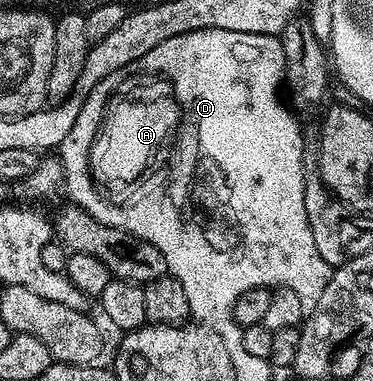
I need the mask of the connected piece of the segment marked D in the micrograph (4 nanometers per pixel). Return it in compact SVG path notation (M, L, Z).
M201 29L193 33L181 33L177 37L169 37L169 41L165 41L155 50L145 53L145 57L139 59L137 65L148 70L151 67L159 67L159 71L170 73L172 78L175 78L179 99L182 100L180 125L183 131L183 143L179 143L179 159L175 159L175 171L171 171L171 179L163 179L163 183L159 183L159 187L151 187L151 191L147 191L147 195L143 195L143 199L139 199L139 203L135 203L135 207L127 207L127 211L107 211L106 202L100 202L99 199L96 199L95 191L91 191L91 183L87 183L91 168L89 153L92 151L99 126L103 123L103 111L107 107L107 98L117 87L116 76L110 75L100 81L85 97L85 101L81 105L81 113L77 113L77 121L73 121L73 129L69 129L65 141L61 141L61 145L57 148L57 158L63 166L65 195L67 191L68 197L71 198L68 200L74 206L85 209L94 220L101 224L109 225L111 228L121 228L122 231L137 236L139 239L145 239L161 250L161 255L167 262L168 274L181 282L181 287L185 290L191 310L191 319L196 323L202 323L204 327L212 327L214 331L222 332L224 330L223 323L230 324L232 322L231 311L235 308L235 302L241 297L241 293L254 287L270 287L272 289L288 287L293 289L293 293L297 293L305 313L314 311L325 291L325 285L331 279L333 268L322 260L321 253L317 253L317 244L313 241L313 232L310 231L309 221L305 217L303 135L299 132L298 121L291 116L292 108L286 102L283 104L279 100L279 87L281 91L284 86L283 70L285 69L285 55L282 53L280 40L273 35L237 33L229 29Z

